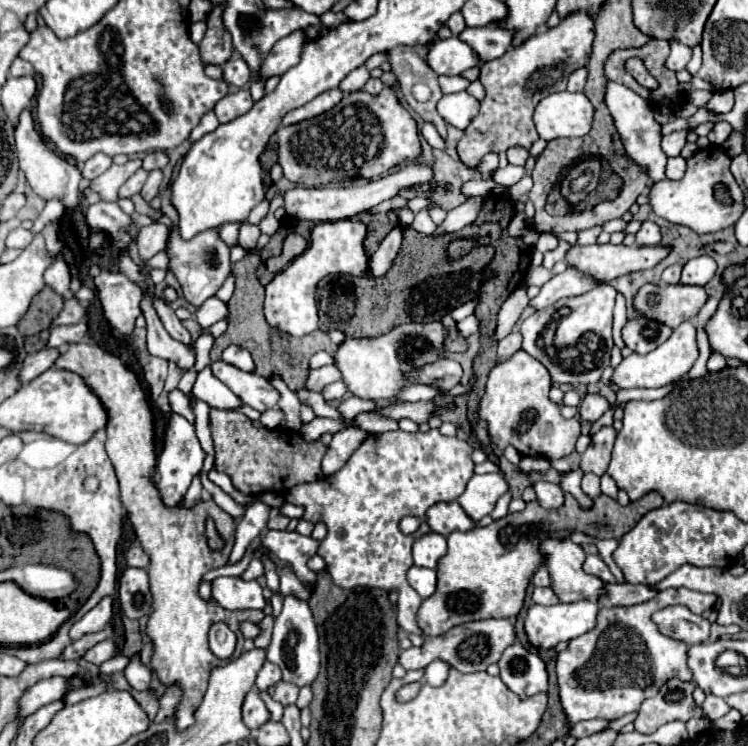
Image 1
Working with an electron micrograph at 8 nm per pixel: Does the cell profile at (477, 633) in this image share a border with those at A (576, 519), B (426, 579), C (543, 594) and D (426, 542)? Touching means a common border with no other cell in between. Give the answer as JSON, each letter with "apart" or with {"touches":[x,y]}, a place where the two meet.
{"A":{"touches":[465,622]},"B":"apart","C":"apart","D":"apart"}

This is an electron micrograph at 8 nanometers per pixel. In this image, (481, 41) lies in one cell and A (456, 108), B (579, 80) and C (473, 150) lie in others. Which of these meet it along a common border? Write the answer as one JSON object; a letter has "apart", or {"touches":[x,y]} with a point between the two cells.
{"A":"apart","B":"apart","C":{"touches":[496,58]}}

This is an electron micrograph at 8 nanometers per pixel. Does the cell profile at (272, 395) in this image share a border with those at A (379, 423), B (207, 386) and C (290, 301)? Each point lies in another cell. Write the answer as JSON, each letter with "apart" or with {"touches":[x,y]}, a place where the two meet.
{"A":"apart","B":{"touches":[225,384]},"C":"apart"}

